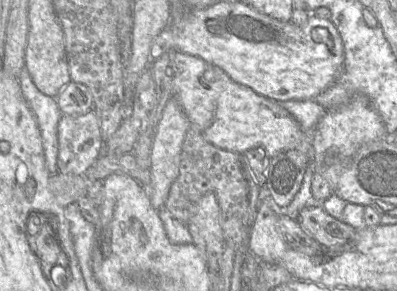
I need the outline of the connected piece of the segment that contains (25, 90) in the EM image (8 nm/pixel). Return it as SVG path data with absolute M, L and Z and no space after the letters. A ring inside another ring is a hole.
M24 67L17 77L25 100L32 110L42 139L46 168L51 175L58 173L58 123L62 112L55 97L43 94Z

